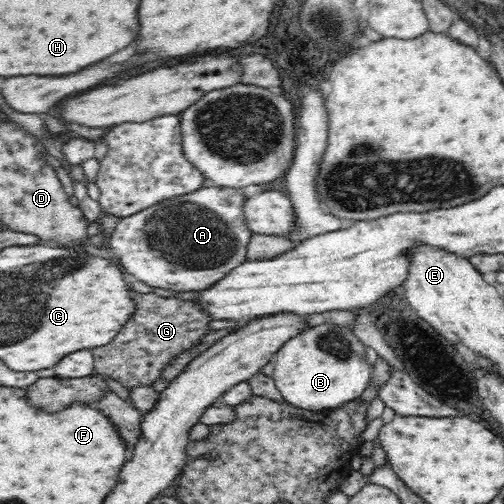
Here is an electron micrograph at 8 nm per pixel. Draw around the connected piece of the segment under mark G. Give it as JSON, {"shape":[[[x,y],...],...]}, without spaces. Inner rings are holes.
{"shape":[[[135,293],[133,298],[137,309],[127,325],[123,326],[111,343],[91,350],[95,372],[104,378],[120,382],[129,390],[137,386],[152,387],[173,360],[182,353],[197,348],[207,334],[216,331],[209,327],[216,318],[195,301],[162,298],[156,296],[156,293]]]}

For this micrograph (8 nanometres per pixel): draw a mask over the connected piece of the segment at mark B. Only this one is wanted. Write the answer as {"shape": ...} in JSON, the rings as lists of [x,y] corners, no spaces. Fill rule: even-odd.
{"shape":[[[336,325],[311,326],[306,332],[291,338],[274,355],[273,379],[282,398],[292,406],[310,411],[335,409],[361,396],[368,388],[373,366],[366,359],[366,346],[346,327]]]}

